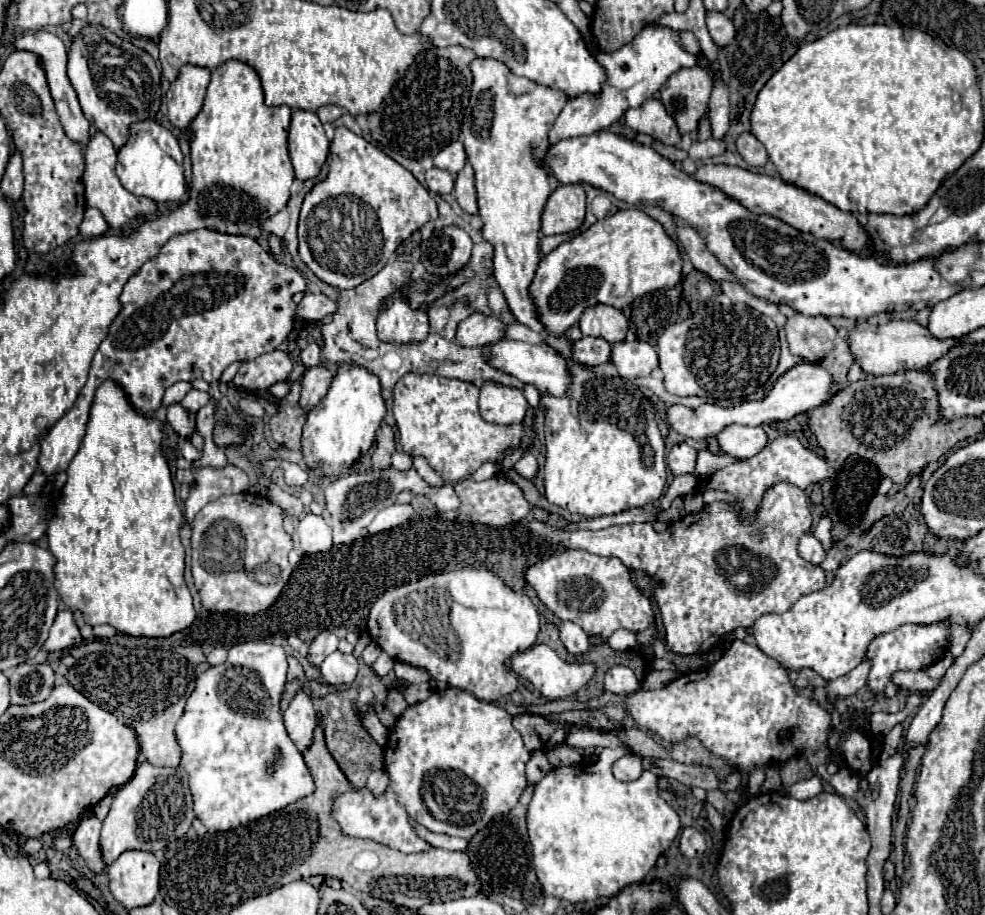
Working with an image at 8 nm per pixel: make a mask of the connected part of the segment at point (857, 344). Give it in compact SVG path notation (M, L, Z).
M897 320L897 322L877 324L877 326L871 326L869 322L857 322L849 332L849 346L855 360L861 364L865 372L871 372L875 376L895 374L903 368L921 370L927 364L941 358L953 344L955 340L935 340L927 328L919 326L913 320L909 322Z

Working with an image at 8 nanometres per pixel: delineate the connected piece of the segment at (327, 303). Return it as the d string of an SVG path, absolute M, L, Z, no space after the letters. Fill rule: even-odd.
M307 292L301 304L297 306L297 316L303 320L323 320L325 316L331 316L337 310L337 302L327 298L321 292Z

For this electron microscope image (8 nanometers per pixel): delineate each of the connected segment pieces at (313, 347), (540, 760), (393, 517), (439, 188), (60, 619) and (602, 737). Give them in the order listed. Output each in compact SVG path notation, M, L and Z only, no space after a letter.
M315 342L307 344L307 346L301 350L301 362L303 362L307 368L321 364L321 348L319 348Z
M541 750L531 752L531 758L527 762L527 780L531 784L537 784L549 770L551 770L551 764L547 762L545 752L541 752Z
M393 504L375 516L373 522L367 526L367 530L369 530L369 534L379 534L385 530L391 530L391 528L407 522L411 514L413 514L411 504Z
M431 168L425 172L425 180L427 180L427 188L433 194L451 194L453 192L453 176L445 170L439 168Z
M61 610L55 618L55 624L51 626L49 638L45 642L45 650L55 652L55 650L65 650L81 644L83 638L79 634L77 624L73 622L73 612L71 610Z
M571 730L565 738L565 742L573 748L587 748L587 746L617 746L621 744L621 740L617 740L613 734L609 732L601 732L601 730Z

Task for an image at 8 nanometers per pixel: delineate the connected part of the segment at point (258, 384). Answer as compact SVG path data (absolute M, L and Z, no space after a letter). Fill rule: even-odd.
M275 350L275 352L243 362L239 372L233 378L233 384L249 392L267 390L269 386L287 380L287 376L291 374L291 368L293 366L289 356L285 352Z

